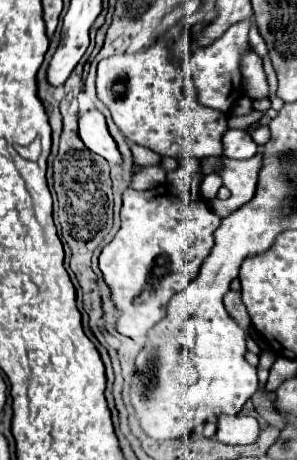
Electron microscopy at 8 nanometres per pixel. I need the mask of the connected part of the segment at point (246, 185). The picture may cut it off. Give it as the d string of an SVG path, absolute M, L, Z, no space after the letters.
M257 152L249 160L225 160L223 158L223 162L225 162L225 168L219 174L223 178L223 186L231 190L231 198L229 200L215 198L211 202L211 208L213 212L217 212L219 218L229 216L231 212L235 212L235 208L247 204L255 196L263 156L261 152Z

